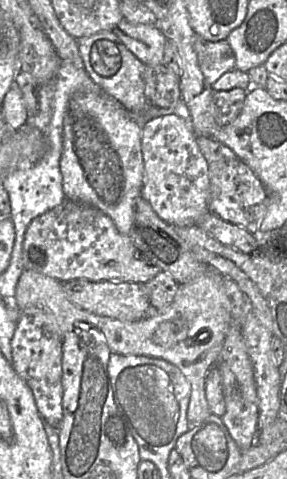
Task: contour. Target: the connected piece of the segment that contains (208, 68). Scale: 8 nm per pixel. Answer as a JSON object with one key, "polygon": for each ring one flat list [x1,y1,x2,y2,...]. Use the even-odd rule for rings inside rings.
{"polygon":[[195,35,193,46,199,68,208,84,212,85,223,74,235,69,235,55,226,40,211,42]]}

